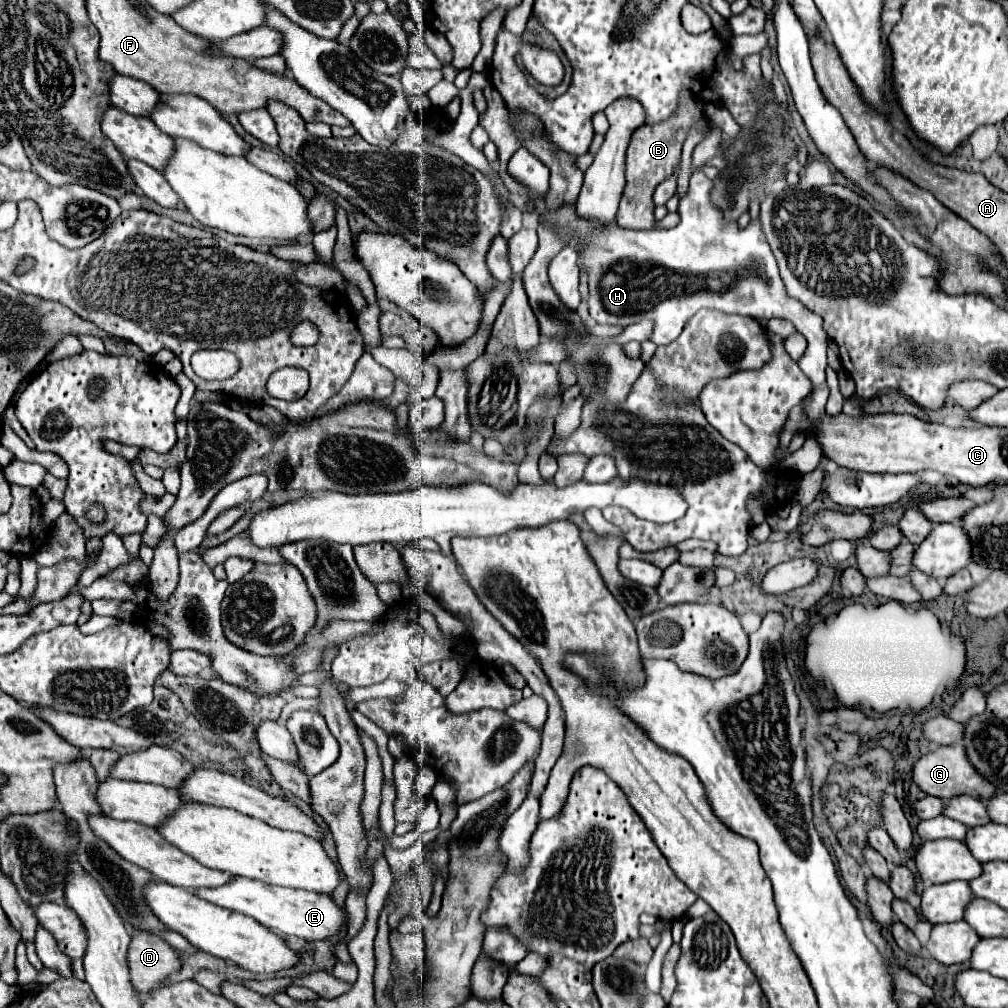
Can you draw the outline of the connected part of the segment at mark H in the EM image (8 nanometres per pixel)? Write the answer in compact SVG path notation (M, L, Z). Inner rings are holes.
M523 146L511 156L507 164L509 176L513 176L519 184L523 184L529 192L537 194L539 198L529 198L531 210L529 214L537 216L539 224L545 224L561 238L575 242L579 248L579 258L583 262L583 268L589 276L589 314L597 324L611 324L611 326L629 326L637 324L645 318L655 322L653 342L655 344L669 344L673 342L685 322L699 310L699 308L715 308L725 314L743 314L753 318L789 318L795 328L807 338L809 346L805 354L799 358L799 368L805 372L805 376L813 382L813 386L819 386L825 382L825 368L827 368L827 332L823 330L823 320L815 312L807 310L799 300L791 298L785 290L785 284L779 276L779 268L775 262L775 256L769 248L769 242L761 230L761 220L751 220L745 228L739 228L737 222L727 222L721 214L721 208L713 204L711 192L713 192L713 180L709 180L701 170L693 172L689 196L679 202L679 214L681 222L679 226L671 230L627 230L617 226L617 222L601 224L599 220L585 220L577 214L575 204L561 204L553 212L545 206L545 196L549 192L549 168L541 164L533 154L529 154Z

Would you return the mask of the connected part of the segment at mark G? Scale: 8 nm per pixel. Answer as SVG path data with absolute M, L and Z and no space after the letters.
M961 744L939 746L935 752L921 756L913 764L913 782L925 794L937 796L941 800L949 796L959 796L959 794L967 794L977 800L989 800L989 796L995 794L995 788L985 778L981 778L977 772L973 772L973 766L969 764L969 760L965 760L965 748L961 748Z

